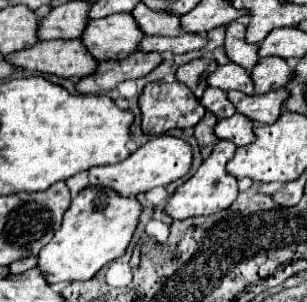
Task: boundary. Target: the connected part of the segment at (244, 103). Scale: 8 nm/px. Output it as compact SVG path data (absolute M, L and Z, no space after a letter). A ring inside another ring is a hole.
M287 88L271 90L269 94L259 94L259 96L249 96L239 90L229 90L227 94L229 94L229 100L237 106L237 112L245 114L247 118L259 124L273 124L279 118L283 104L289 98Z

